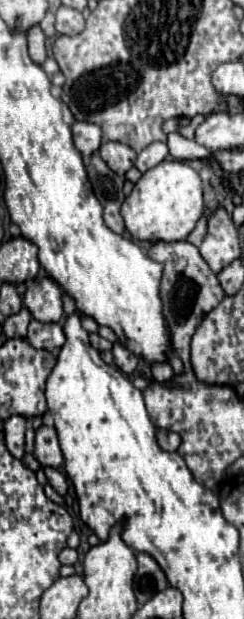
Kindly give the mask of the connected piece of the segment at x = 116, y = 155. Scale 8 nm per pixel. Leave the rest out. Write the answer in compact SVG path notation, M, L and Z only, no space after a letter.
M121 142L101 144L99 154L101 154L101 158L107 162L107 166L109 166L115 174L119 174L119 176L123 176L129 168L133 168L135 158L137 158L137 154L135 154L129 146L123 146Z

